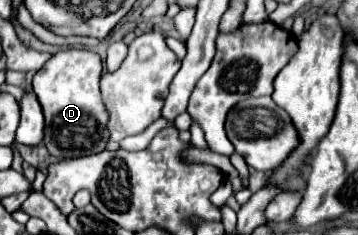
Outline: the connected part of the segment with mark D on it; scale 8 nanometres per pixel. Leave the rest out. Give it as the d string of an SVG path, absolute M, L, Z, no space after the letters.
M64 49L54 53L44 67L34 75L34 93L42 105L46 127L44 145L56 159L90 155L104 151L106 135L106 109L100 95L102 59L88 49Z

